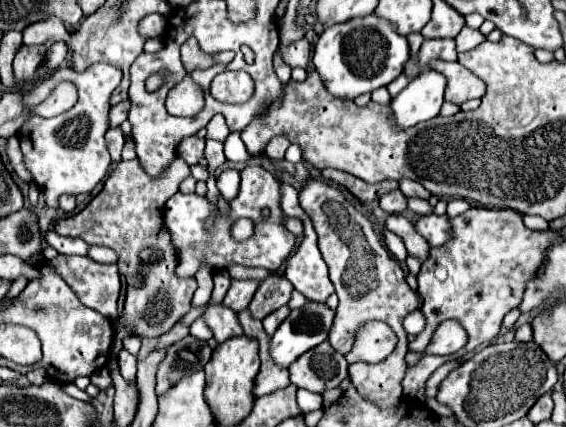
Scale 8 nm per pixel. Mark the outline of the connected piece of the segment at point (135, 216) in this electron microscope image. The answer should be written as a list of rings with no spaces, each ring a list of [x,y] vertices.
[[[176,157],[160,177],[150,177],[144,167],[140,165],[138,159],[134,161],[120,161],[116,169],[110,173],[110,177],[104,183],[104,189],[76,215],[59,219],[54,224],[55,231],[66,237],[80,237],[88,245],[106,245],[118,253],[118,269],[128,281],[128,291],[126,291],[126,303],[124,311],[120,315],[120,323],[126,325],[116,329],[116,339],[122,339],[130,331],[140,335],[140,337],[158,337],[166,331],[170,331],[176,321],[190,311],[190,299],[196,291],[196,279],[194,277],[178,277],[176,267],[178,267],[178,251],[172,245],[170,231],[164,225],[164,203],[178,191],[178,185],[184,177],[190,175],[190,167],[182,157]]]

